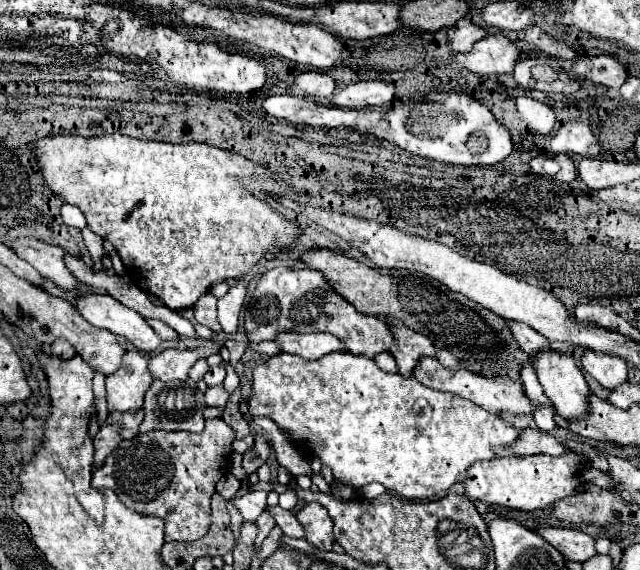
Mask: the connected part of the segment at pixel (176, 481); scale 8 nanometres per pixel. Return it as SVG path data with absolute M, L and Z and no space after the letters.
M207 419L201 433L187 431L149 431L141 433L135 439L123 441L103 463L103 467L93 471L91 485L95 489L111 489L117 497L129 505L159 505L157 515L165 521L165 541L197 541L201 539L211 525L211 495L215 483L225 475L227 461L231 457L231 443L235 431L223 419Z

